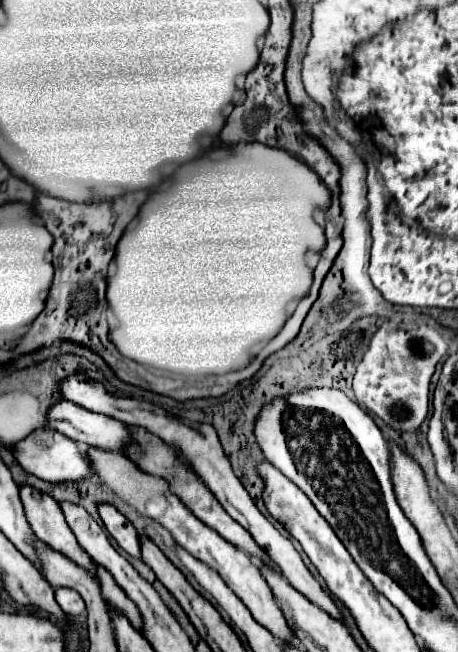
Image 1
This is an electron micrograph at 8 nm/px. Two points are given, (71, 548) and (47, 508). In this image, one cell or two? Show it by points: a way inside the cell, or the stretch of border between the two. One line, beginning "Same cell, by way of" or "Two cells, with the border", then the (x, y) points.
Same cell, by way of (53, 530)

